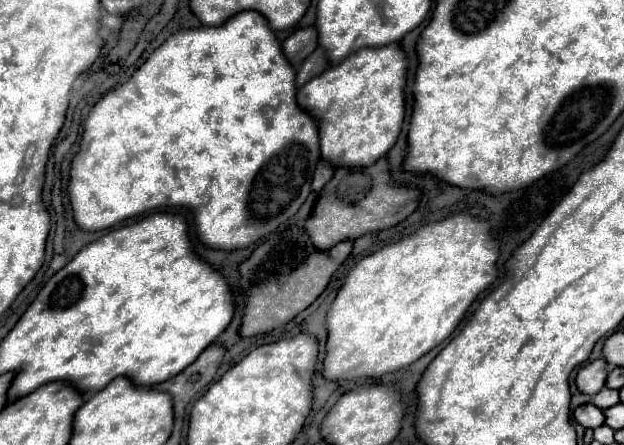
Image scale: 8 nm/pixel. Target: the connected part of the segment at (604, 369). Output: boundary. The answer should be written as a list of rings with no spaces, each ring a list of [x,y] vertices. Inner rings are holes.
[[[596,359],[578,371],[576,387],[580,393],[596,395],[604,387],[606,375],[608,375],[608,363],[604,359]]]

